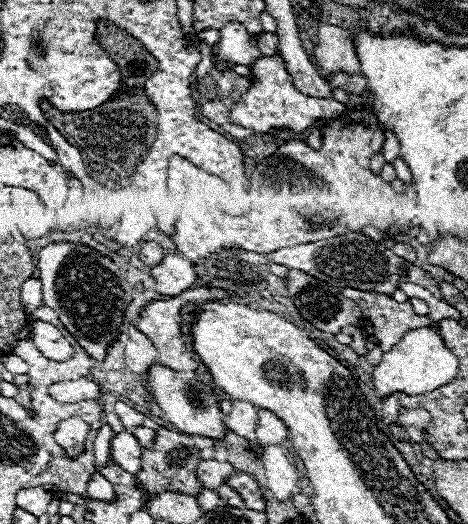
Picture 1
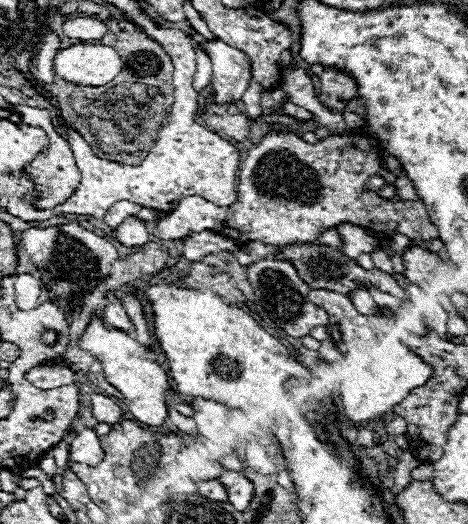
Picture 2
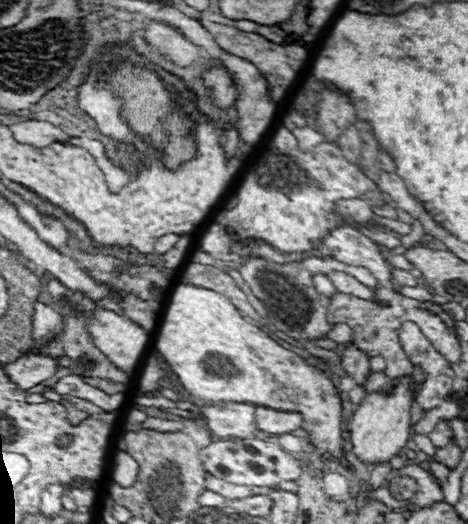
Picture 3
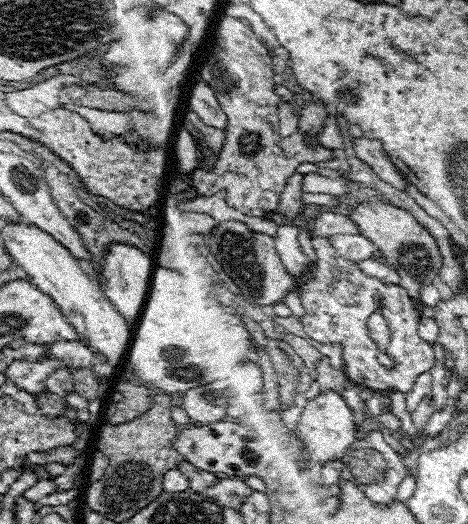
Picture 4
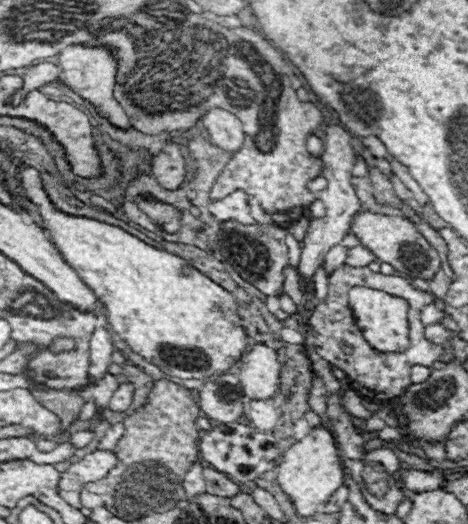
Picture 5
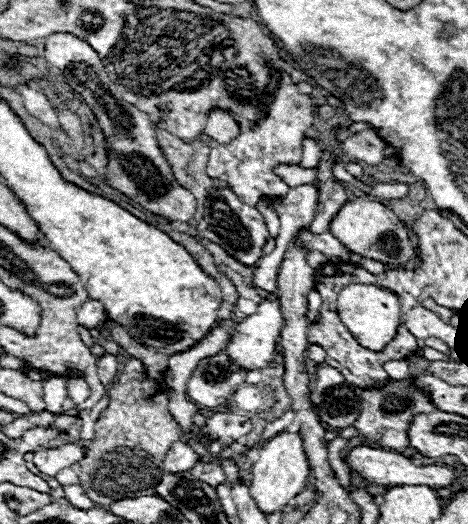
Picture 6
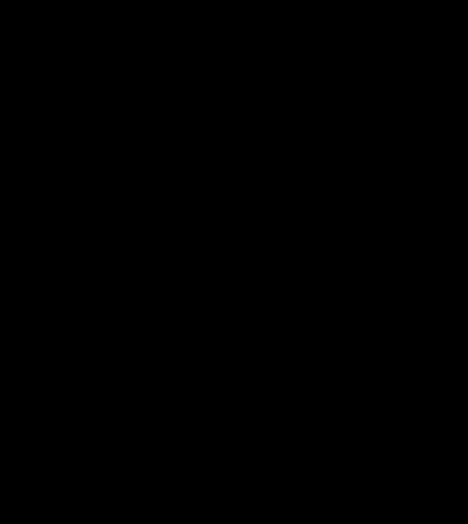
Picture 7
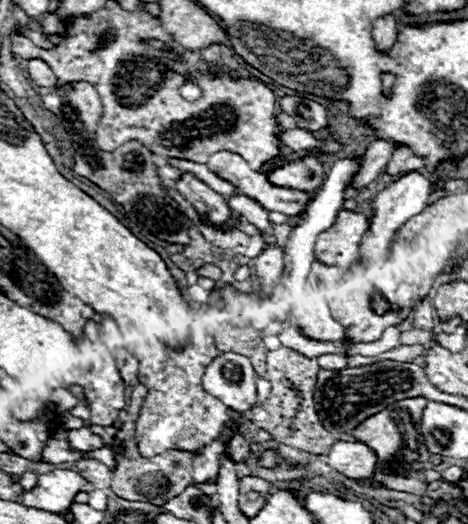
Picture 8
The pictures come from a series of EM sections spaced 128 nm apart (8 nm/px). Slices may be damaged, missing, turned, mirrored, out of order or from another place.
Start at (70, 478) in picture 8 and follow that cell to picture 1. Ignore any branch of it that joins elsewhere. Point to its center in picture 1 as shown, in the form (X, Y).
(125, 449)

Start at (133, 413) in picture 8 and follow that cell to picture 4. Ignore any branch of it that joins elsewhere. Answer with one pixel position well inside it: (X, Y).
(126, 489)

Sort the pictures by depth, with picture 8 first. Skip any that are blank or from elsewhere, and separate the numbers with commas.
8, 6, 5, 4, 3, 2, 1

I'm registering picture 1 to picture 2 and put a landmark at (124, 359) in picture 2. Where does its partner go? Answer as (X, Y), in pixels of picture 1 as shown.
(144, 368)

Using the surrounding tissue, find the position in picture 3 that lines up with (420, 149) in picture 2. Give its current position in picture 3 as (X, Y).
(436, 175)

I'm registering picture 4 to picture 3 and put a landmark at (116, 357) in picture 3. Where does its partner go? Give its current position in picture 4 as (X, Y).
(81, 335)

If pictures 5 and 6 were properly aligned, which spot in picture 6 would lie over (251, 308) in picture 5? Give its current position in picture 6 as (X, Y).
(239, 294)

